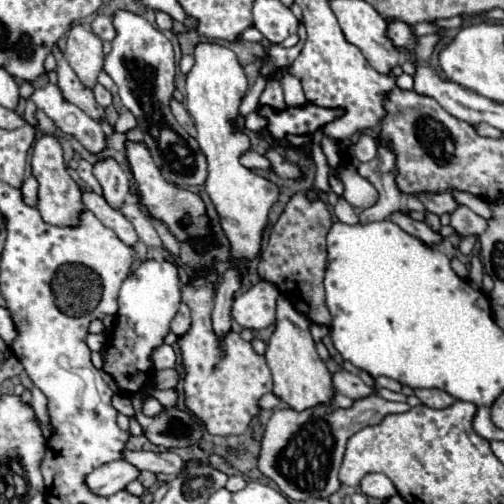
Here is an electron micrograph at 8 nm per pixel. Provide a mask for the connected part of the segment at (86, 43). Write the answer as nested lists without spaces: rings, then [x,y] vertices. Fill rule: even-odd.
[[[74,24],[68,32],[64,56],[72,66],[72,70],[78,74],[80,82],[92,88],[104,64],[102,40],[94,36],[94,32],[88,26]]]

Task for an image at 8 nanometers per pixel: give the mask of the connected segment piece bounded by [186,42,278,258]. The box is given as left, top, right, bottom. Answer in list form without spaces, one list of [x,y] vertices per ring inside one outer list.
[[[198,42],[196,44],[194,66],[186,74],[186,108],[188,108],[188,112],[194,120],[194,126],[198,130],[196,140],[200,144],[200,150],[204,152],[204,156],[208,160],[208,180],[204,186],[206,186],[206,192],[210,194],[210,198],[212,198],[218,214],[220,214],[220,224],[222,224],[222,228],[230,240],[232,254],[236,258],[254,258],[258,254],[262,230],[264,230],[266,220],[268,220],[268,210],[278,200],[278,186],[272,184],[270,180],[262,178],[262,176],[256,176],[254,172],[244,168],[238,160],[240,154],[250,148],[250,140],[236,126],[232,126],[230,120],[238,116],[238,106],[244,98],[246,88],[248,88],[248,80],[244,76],[242,64],[238,62],[238,56],[230,48],[220,46],[216,42]]]

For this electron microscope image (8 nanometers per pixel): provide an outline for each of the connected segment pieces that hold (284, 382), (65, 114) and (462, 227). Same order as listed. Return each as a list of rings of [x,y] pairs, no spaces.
[[[278,300],[276,310],[276,330],[268,342],[266,354],[264,354],[272,378],[274,378],[274,394],[284,400],[290,408],[302,412],[306,408],[318,406],[318,404],[330,404],[334,400],[334,384],[332,374],[328,372],[326,364],[320,360],[314,340],[310,336],[310,320],[294,310],[294,306],[286,300]]]
[[[48,84],[40,90],[34,90],[30,96],[34,104],[44,110],[60,130],[66,134],[72,134],[76,140],[80,140],[90,152],[100,152],[104,148],[104,132],[96,120],[90,120],[86,112],[82,112],[78,106],[70,104],[60,88],[56,84]]]
[[[458,206],[450,216],[450,226],[460,236],[480,236],[486,230],[488,222],[484,218],[480,218],[478,214],[474,214],[470,208]]]

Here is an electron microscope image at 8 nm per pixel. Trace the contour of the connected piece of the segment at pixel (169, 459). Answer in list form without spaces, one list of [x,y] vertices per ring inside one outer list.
[[[124,450],[124,460],[134,464],[140,470],[150,470],[150,472],[164,472],[168,476],[178,476],[184,468],[182,458],[176,452],[130,452]]]

